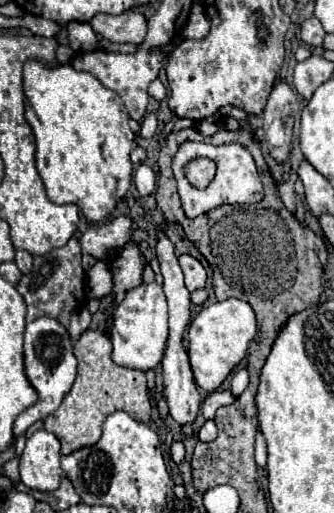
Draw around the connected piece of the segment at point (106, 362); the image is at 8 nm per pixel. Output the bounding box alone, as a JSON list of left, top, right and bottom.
[45,331,151,455]

